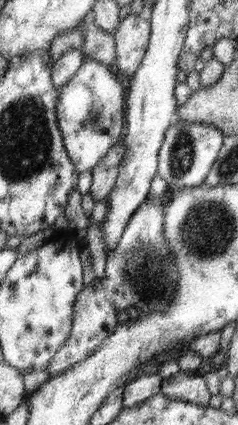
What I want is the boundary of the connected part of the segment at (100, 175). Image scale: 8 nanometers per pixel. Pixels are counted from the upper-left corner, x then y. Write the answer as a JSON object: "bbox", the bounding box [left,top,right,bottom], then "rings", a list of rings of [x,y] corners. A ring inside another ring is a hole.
{"bbox":[89,143,126,201],"rings":[[[120,143],[112,148],[107,156],[104,156],[103,160],[100,160],[99,164],[91,170],[92,184],[89,193],[94,197],[95,201],[111,196],[126,154],[126,147],[123,143]]]}

